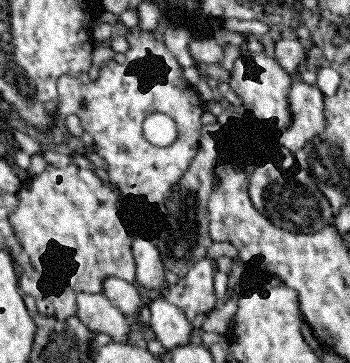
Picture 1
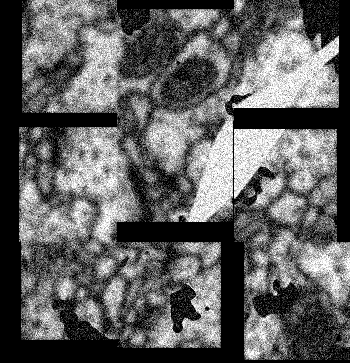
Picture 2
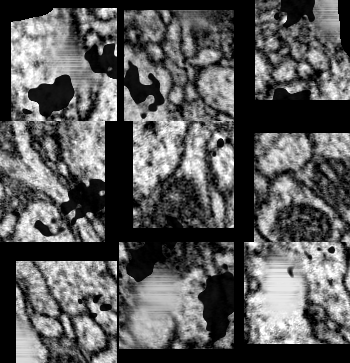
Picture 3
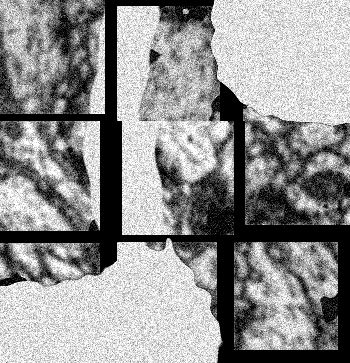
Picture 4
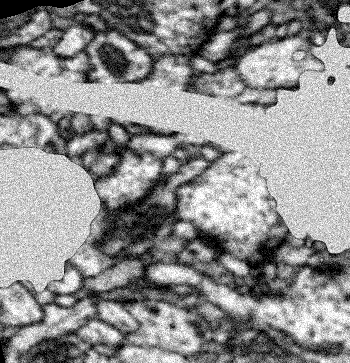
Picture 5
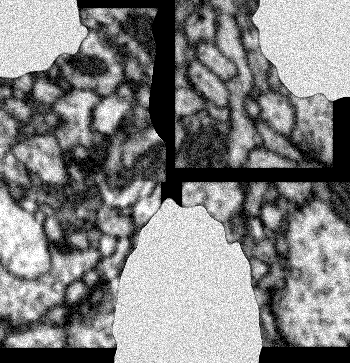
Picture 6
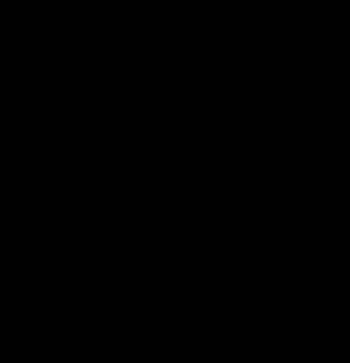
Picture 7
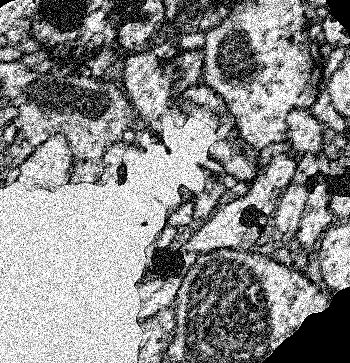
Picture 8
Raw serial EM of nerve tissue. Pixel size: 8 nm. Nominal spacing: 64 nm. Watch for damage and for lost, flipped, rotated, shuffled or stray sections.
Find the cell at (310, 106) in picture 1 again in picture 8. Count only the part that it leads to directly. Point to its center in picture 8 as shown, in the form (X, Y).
(153, 81)

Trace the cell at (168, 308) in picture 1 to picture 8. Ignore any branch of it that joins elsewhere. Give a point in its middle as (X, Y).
(304, 132)

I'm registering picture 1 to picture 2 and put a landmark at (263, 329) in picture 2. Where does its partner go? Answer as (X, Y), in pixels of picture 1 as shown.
(231, 215)

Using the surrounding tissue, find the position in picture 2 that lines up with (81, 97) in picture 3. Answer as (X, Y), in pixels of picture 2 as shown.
(49, 185)

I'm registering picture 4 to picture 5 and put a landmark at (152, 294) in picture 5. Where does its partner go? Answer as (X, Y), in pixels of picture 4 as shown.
(64, 214)

